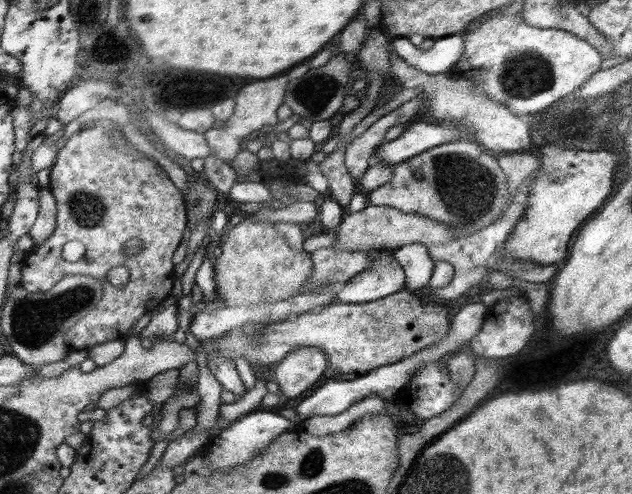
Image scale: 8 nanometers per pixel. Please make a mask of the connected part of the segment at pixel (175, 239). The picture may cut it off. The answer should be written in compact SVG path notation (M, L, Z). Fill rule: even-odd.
M88 128L81 129L78 132L75 132L66 143L62 143L55 163L51 168L50 172L50 183L48 184L48 189L54 194L56 200L57 207L57 216L56 216L56 227L53 231L53 234L49 236L49 239L43 243L43 245L39 245L34 247L31 252L28 252L23 260L22 264L22 277L19 282L19 286L25 288L32 293L46 293L48 290L51 290L59 282L64 276L69 275L78 275L82 274L85 276L92 276L96 278L102 284L102 297L101 300L95 305L92 311L89 311L77 324L74 324L68 331L65 337L65 344L68 346L69 351L71 350L87 350L88 347L93 346L94 344L99 344L100 342L107 342L108 340L126 340L131 335L129 331L132 326L136 324L136 322L143 316L144 314L149 313L156 307L159 307L168 297L174 292L174 290L178 290L178 276L175 275L174 265L171 259L173 258L174 252L181 244L182 238L184 237L185 227L187 224L186 217L186 205L184 203L184 196L181 195L181 192L175 187L175 184L170 180L166 170L159 166L156 161L152 161L151 159L143 159L139 161L129 156L129 154L125 154L125 152L121 152L115 144L113 144L113 140L101 130L101 128ZM131 238L139 238L139 241L143 243L143 250L139 252L139 254L135 254L135 256L129 256L127 252L125 252L125 244L127 241L131 240ZM71 241L79 241L85 245L87 252L85 255L76 262L69 262L63 259L62 250L67 242ZM115 266L126 266L129 269L129 282L125 285L121 285L119 288L117 286L113 286L107 280L107 272L111 270L111 268L115 268Z

